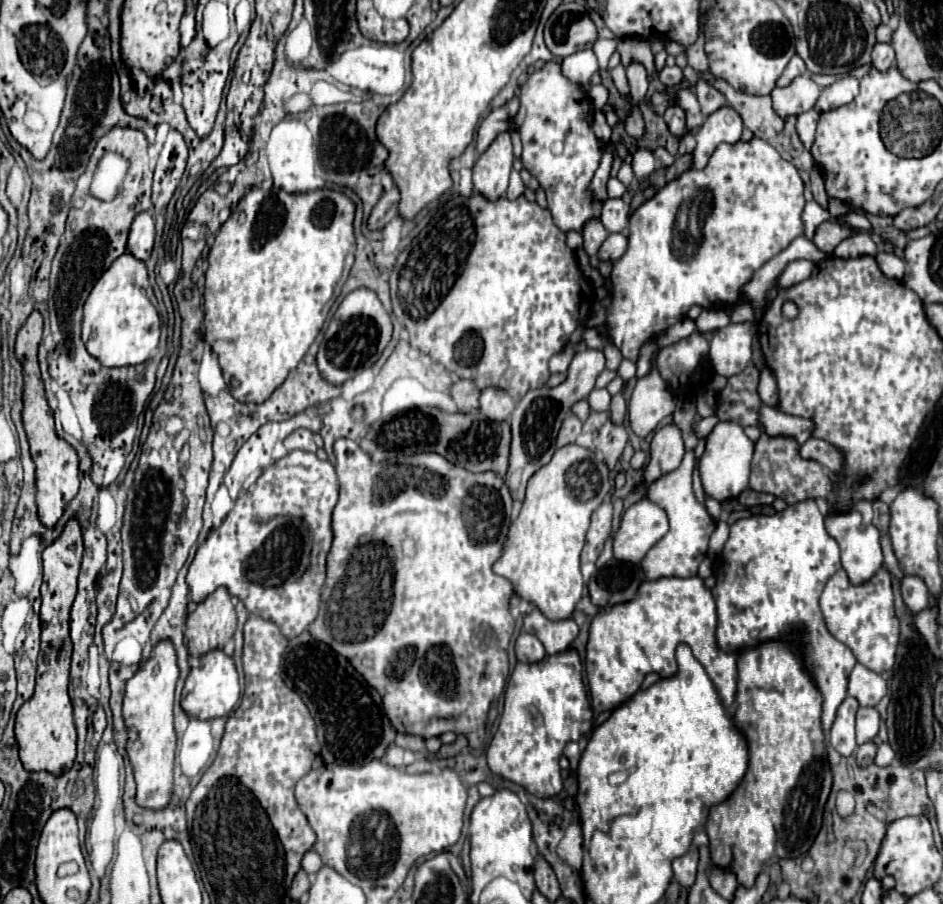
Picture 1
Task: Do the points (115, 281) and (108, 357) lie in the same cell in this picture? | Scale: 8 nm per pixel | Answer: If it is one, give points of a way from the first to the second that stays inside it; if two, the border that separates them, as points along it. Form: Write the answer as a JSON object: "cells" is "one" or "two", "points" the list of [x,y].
{"cells":"one","points":[[103,296]]}

